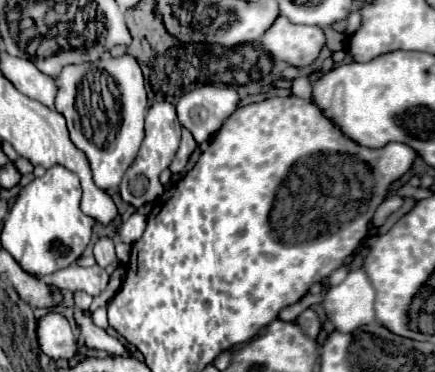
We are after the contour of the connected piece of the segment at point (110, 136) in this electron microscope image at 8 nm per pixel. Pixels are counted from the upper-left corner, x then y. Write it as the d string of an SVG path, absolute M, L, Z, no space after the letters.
M123 55L117 59L103 57L95 63L95 67L107 71L115 79L115 83L121 91L121 119L79 119L79 113L75 109L75 97L79 91L77 85L81 83L81 79L85 75L83 65L67 65L61 71L61 75L55 79L59 85L55 109L67 119L67 129L71 133L71 141L87 155L97 187L117 189L127 167L135 161L135 155L139 151L139 143L143 141L143 117L149 107L147 93L145 93L145 85L143 85L141 67L131 55Z

